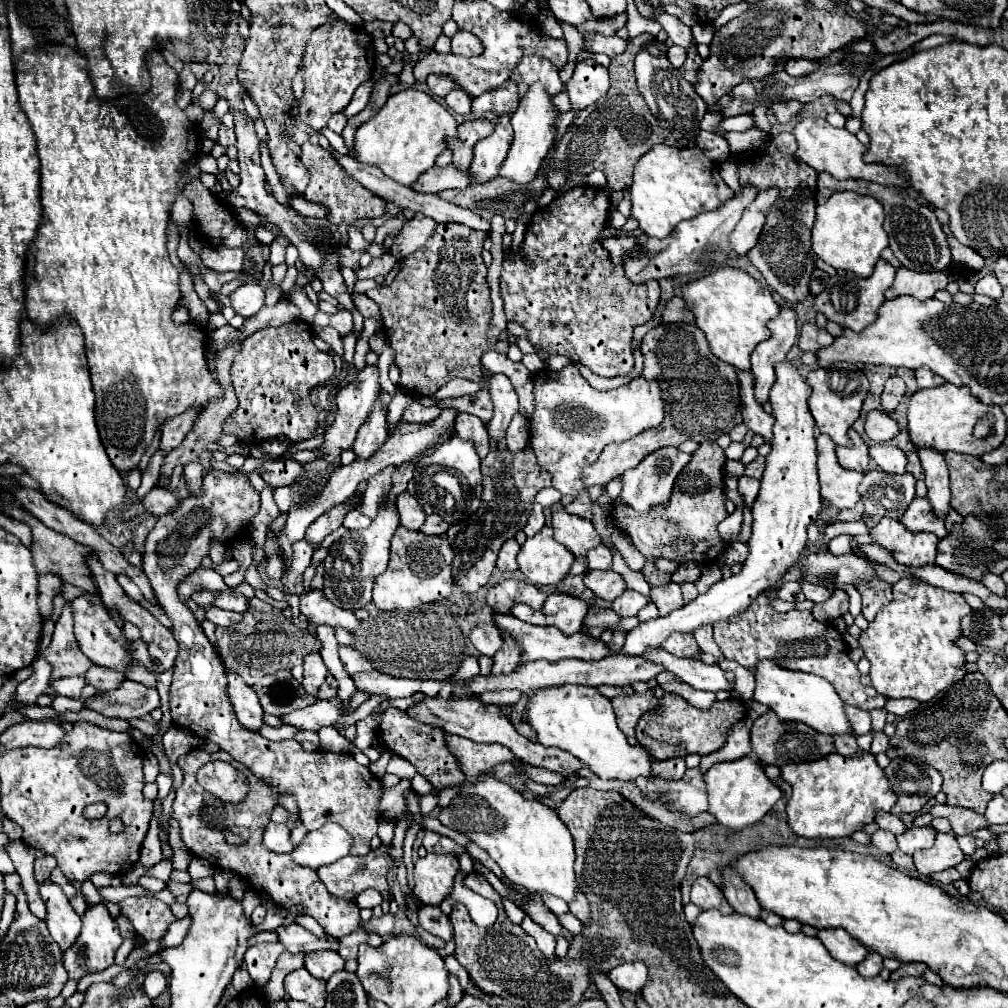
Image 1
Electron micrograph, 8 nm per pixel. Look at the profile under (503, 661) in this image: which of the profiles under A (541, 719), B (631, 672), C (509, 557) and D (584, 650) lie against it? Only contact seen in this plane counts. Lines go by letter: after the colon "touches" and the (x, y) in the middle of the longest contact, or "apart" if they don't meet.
A: apart
B: touches (505, 674)
C: apart
D: touches (516, 644)

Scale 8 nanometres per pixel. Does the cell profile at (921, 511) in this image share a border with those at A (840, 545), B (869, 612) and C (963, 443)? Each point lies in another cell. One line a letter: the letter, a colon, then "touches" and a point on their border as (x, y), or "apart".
A: apart
B: apart
C: apart

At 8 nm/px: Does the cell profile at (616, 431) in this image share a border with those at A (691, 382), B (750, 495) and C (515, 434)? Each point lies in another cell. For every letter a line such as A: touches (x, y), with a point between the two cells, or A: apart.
A: touches (634, 435)
B: apart
C: touches (529, 430)

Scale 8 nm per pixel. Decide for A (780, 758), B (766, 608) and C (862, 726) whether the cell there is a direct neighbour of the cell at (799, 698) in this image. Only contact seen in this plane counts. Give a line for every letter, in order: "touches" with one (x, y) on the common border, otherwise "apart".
A: touches (800, 721)
B: touches (804, 672)
C: touches (849, 720)

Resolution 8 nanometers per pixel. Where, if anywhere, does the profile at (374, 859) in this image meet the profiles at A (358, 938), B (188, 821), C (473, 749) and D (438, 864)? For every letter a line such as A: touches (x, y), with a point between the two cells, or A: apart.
A: apart
B: touches (329, 891)
C: apart
D: apart

